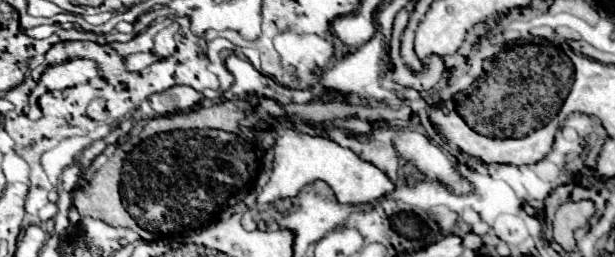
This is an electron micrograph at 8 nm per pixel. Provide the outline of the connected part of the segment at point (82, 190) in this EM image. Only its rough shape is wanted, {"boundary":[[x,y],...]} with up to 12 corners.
{"boundary":[[114,156],[76,188],[82,216],[136,228],[120,194]]}

